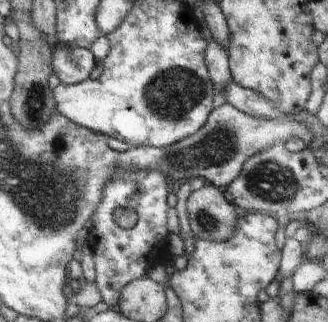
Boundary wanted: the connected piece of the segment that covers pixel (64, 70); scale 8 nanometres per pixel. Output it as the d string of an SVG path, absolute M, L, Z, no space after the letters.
M54 42L52 69L62 83L77 85L96 74L96 59L89 49Z

